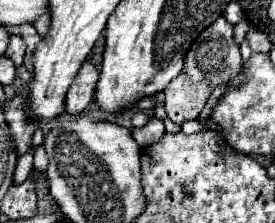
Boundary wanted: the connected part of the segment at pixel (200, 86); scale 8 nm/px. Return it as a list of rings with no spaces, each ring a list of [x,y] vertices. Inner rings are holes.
[[[221,16],[221,18],[217,18],[217,22],[213,22],[213,26],[209,26],[205,32],[201,32],[197,42],[187,52],[185,68],[165,88],[167,118],[179,126],[187,120],[195,120],[201,114],[201,110],[205,108],[205,102],[209,100],[211,92],[217,86],[227,84],[231,78],[235,78],[241,72],[241,66],[243,66],[241,52],[239,52],[239,46],[233,42],[233,26]]]

